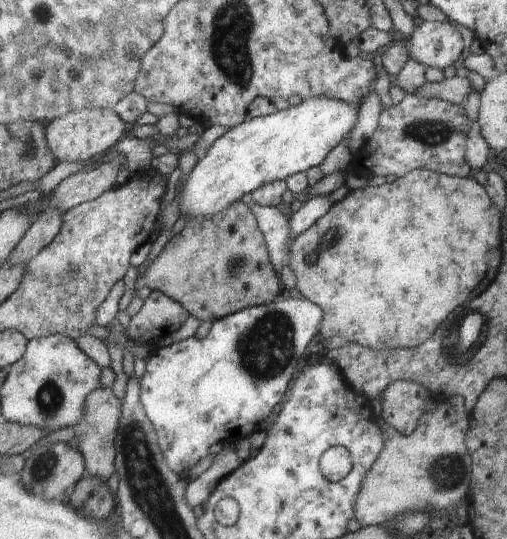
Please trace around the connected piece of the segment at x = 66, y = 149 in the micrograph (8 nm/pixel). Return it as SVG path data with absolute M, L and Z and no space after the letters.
M75 109L57 120L47 122L46 141L49 142L49 150L61 163L63 161L82 162L88 161L92 156L106 148L116 144L118 138L124 134L124 122L113 109Z

